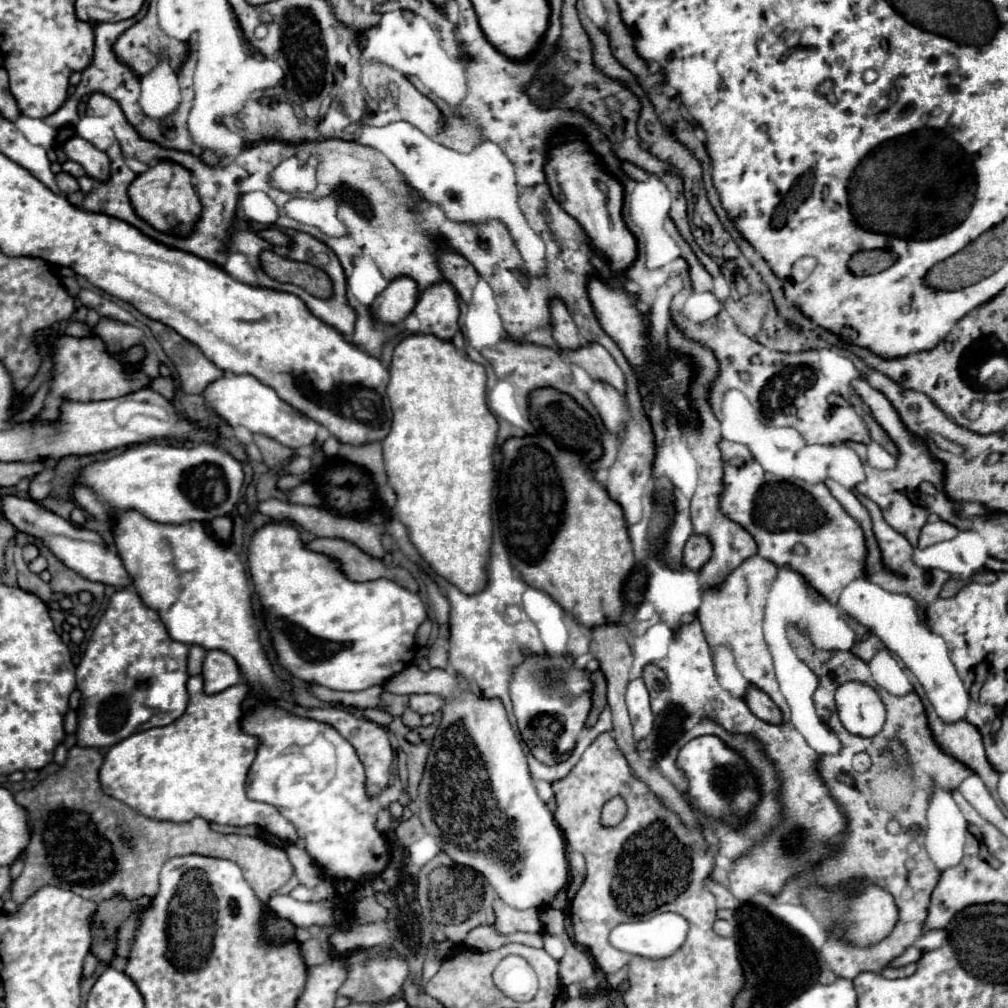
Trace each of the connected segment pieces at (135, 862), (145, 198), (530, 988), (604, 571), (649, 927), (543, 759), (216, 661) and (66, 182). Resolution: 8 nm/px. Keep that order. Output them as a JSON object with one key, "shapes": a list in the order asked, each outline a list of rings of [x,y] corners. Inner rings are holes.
{"shapes":[[[[76,745],[68,751],[66,763],[56,773],[48,775],[30,791],[14,795],[14,799],[30,811],[32,827],[26,865],[12,887],[12,899],[18,905],[42,885],[70,889],[94,903],[120,893],[120,885],[140,885],[140,893],[152,897],[152,887],[158,885],[162,865],[176,855],[188,853],[234,861],[264,905],[270,895],[284,887],[294,875],[286,851],[264,839],[216,833],[202,817],[188,823],[148,819],[126,803],[106,795],[98,779],[102,761],[98,749]]],[[[156,163],[148,167],[132,181],[128,195],[144,221],[166,233],[188,235],[200,215],[200,199],[192,187],[192,173],[186,167],[180,167],[180,163]]],[[[518,955],[500,961],[494,975],[496,989],[514,1001],[530,1001],[538,989],[538,975],[530,963]]],[[[538,387],[530,393],[528,403],[534,435],[510,437],[504,441],[500,447],[502,463],[496,481],[496,503],[498,509],[506,511],[506,515],[498,515],[500,533],[510,561],[530,587],[550,591],[548,595],[582,625],[596,627],[618,621],[624,609],[622,585],[632,573],[636,559],[620,503],[616,503],[606,487],[590,475],[592,467],[586,463],[586,459],[600,461],[604,457],[596,421],[584,407],[580,407],[580,403],[576,403],[576,399],[554,387]]],[[[660,913],[648,921],[622,923],[612,929],[610,943],[626,953],[646,959],[674,955],[686,939],[688,921],[676,913]]],[[[526,655],[524,661],[514,667],[510,679],[510,699],[514,705],[514,717],[518,721],[522,739],[528,743],[532,755],[540,763],[558,765],[572,755],[576,747],[576,737],[584,729],[586,717],[592,709],[592,691],[594,691],[594,683],[590,679],[590,673],[586,669],[578,669],[574,661],[566,655],[558,655],[558,657]],[[544,713],[556,715],[564,725],[562,733],[556,739],[556,751],[548,747],[532,747],[532,721],[536,717],[542,717]]],[[[208,651],[204,659],[204,691],[208,695],[220,693],[242,681],[242,671],[238,663],[224,651]]],[[[60,171],[56,175],[56,181],[58,181],[58,187],[62,189],[62,193],[74,193],[74,191],[78,191],[78,181],[72,179],[72,175],[68,175],[66,171]]]]}

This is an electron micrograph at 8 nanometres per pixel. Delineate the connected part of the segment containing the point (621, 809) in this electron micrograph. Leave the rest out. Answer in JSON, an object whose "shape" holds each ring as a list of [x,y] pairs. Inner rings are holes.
{"shape":[[[616,797],[616,799],[612,799],[612,801],[608,801],[604,805],[602,823],[604,825],[616,825],[624,817],[624,813],[626,813],[626,805],[624,805],[624,801],[620,797]]]}

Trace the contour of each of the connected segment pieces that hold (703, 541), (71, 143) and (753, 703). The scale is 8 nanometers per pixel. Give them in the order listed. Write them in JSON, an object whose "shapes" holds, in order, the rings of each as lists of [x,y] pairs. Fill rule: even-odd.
{"shapes":[[[[692,535],[688,541],[686,541],[686,547],[684,547],[684,567],[688,569],[702,569],[702,565],[710,559],[712,555],[712,543],[706,535]]],[[[74,135],[62,145],[62,149],[68,155],[68,159],[78,161],[92,179],[96,179],[96,181],[106,181],[108,179],[110,159],[104,151],[94,147],[90,141]]],[[[752,687],[752,691],[748,691],[748,695],[744,697],[748,707],[752,709],[752,713],[756,717],[760,717],[762,721],[768,723],[780,723],[782,721],[782,713],[780,709],[774,705],[774,701],[768,697],[768,693],[764,693],[758,687]]]]}

